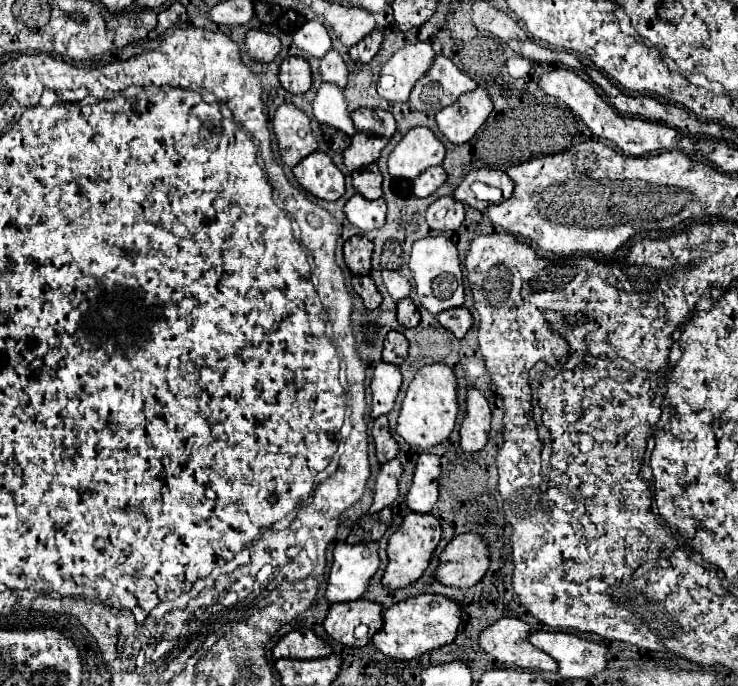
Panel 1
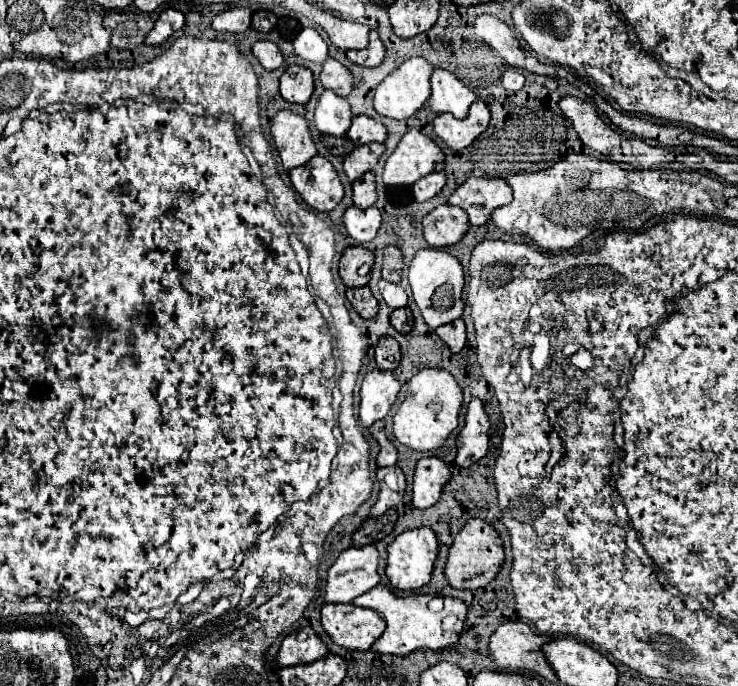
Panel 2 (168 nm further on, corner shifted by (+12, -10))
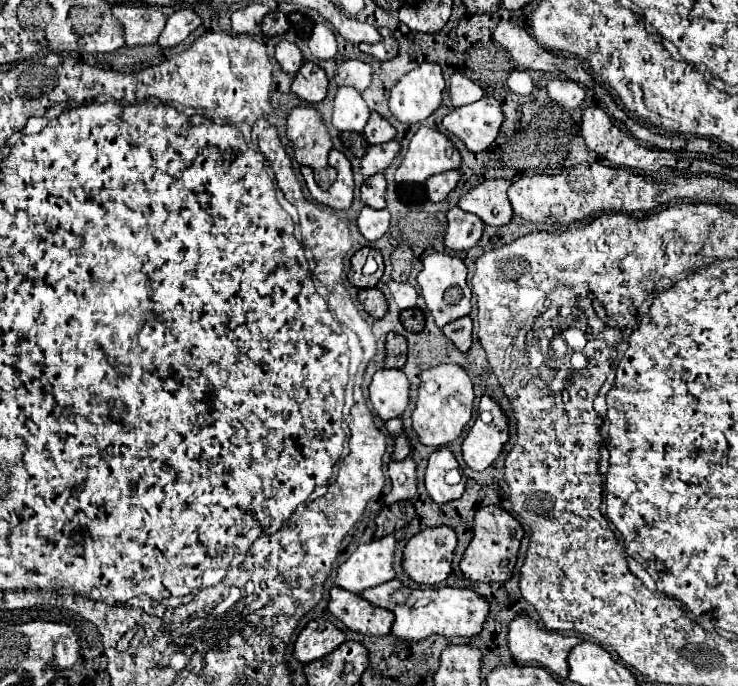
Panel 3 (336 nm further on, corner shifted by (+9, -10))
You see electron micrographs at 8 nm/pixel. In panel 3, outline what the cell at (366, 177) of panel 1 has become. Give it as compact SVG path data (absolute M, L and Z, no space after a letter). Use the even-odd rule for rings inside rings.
M381 172L363 182L361 202L371 208L385 208L385 178Z

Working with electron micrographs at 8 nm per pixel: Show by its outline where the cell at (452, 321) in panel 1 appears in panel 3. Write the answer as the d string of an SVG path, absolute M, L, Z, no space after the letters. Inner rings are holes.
M463 316L463 318L443 326L443 332L461 352L467 352L469 346L471 346L471 328L473 328L471 326L471 318Z

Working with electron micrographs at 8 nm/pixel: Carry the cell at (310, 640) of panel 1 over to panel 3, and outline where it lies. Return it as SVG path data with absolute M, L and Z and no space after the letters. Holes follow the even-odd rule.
M313 620L299 632L293 646L293 656L295 660L307 664L331 654L341 646L341 642L345 642L345 634L329 620Z

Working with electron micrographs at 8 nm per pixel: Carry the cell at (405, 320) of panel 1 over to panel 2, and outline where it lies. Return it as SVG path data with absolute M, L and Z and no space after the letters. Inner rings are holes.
M398 308L398 310L394 310L392 316L390 316L390 322L392 322L392 326L400 334L408 334L412 330L412 322L414 322L410 308Z

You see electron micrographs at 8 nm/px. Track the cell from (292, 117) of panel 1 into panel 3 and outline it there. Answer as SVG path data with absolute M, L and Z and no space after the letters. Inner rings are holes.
M313 106L293 108L287 116L285 130L299 164L309 166L314 171L329 166L327 154L331 150L331 138L321 114Z

